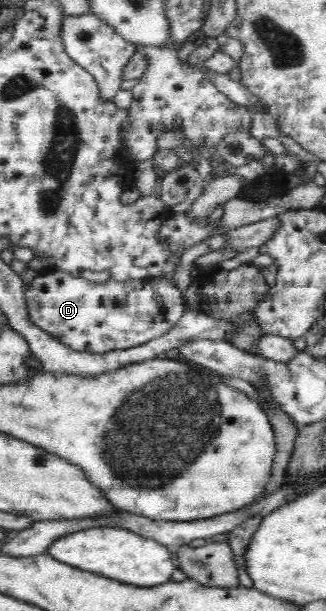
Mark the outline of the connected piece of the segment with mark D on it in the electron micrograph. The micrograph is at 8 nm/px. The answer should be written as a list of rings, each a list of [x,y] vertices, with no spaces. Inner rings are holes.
[[[54,269],[53,273],[36,276],[29,283],[25,297],[28,319],[33,325],[72,351],[86,353],[109,353],[136,348],[171,331],[187,310],[186,293],[177,289],[169,276],[150,280],[93,282],[67,270]]]

